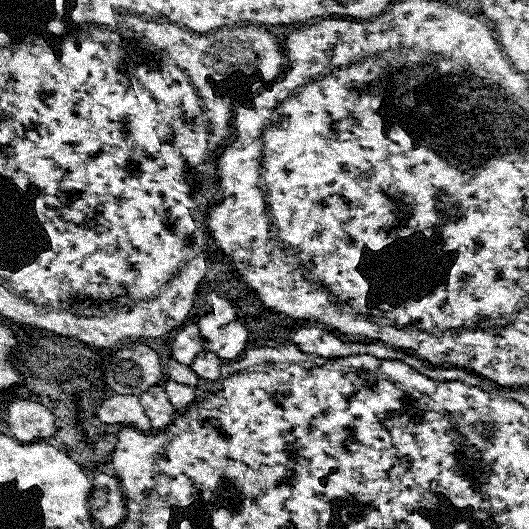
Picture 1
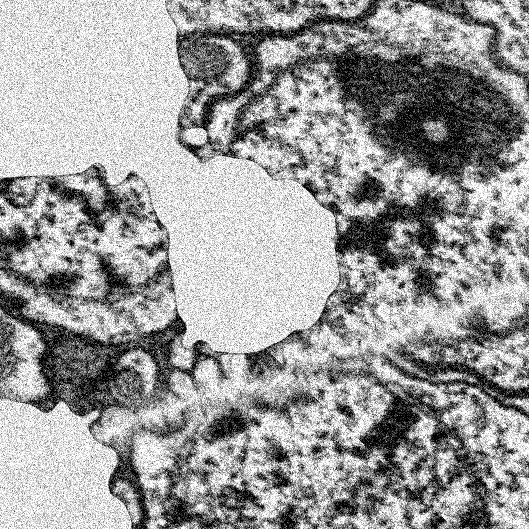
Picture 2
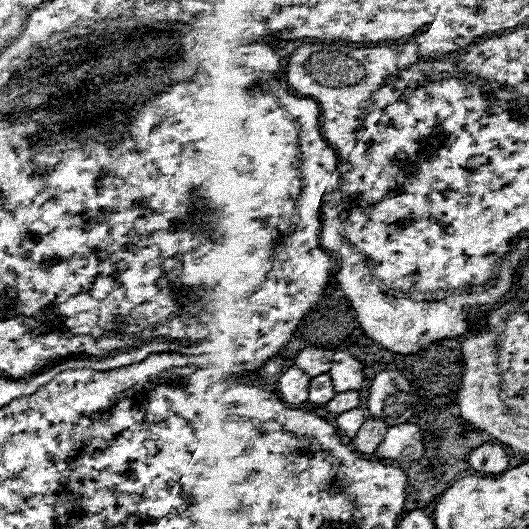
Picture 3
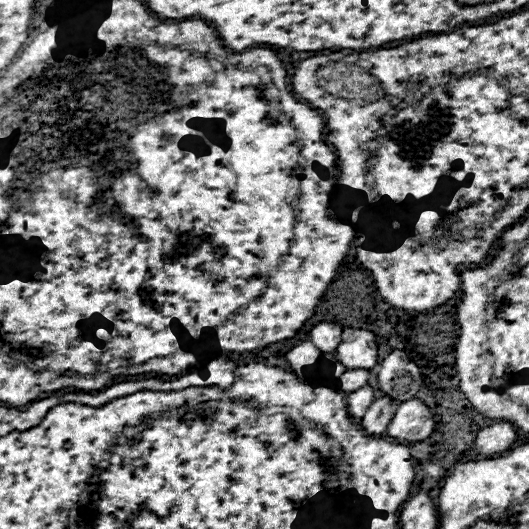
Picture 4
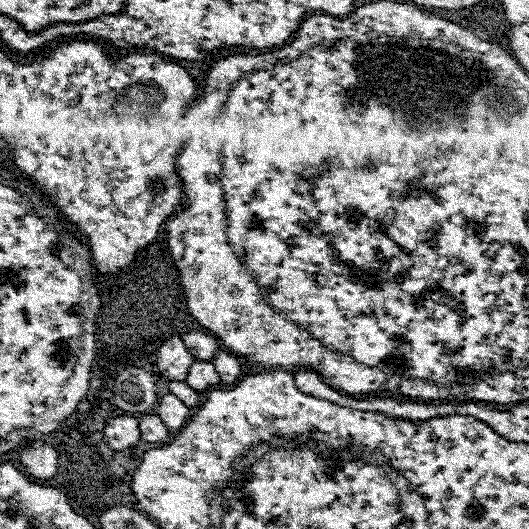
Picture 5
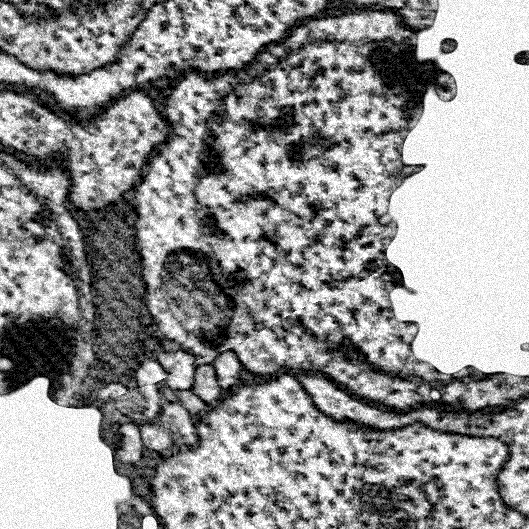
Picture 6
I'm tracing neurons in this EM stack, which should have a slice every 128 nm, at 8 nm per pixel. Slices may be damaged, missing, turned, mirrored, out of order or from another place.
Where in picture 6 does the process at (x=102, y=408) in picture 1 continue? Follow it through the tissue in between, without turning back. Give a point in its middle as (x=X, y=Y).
(x=130, y=451)

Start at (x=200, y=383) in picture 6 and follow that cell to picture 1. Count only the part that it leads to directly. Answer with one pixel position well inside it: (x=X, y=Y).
(x=208, y=365)

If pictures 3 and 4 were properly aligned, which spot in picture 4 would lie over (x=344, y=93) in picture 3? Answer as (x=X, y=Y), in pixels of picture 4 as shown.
(x=335, y=99)

